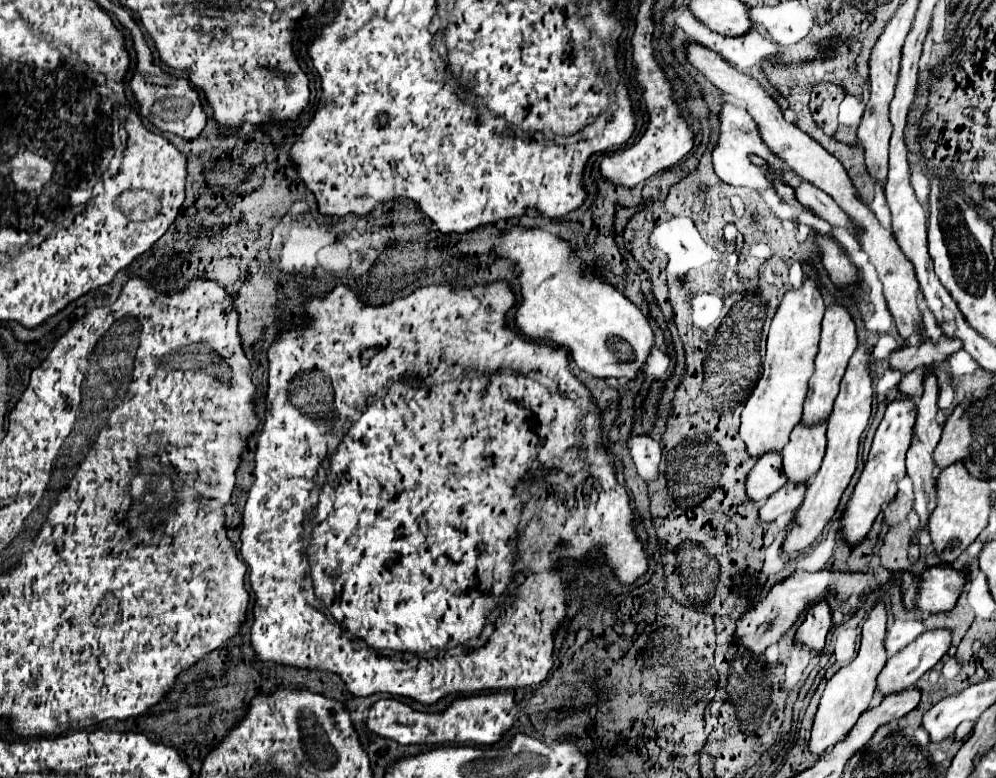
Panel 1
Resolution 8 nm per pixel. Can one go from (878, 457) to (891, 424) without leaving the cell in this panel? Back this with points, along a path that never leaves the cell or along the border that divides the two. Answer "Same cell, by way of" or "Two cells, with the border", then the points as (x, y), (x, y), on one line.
Same cell, by way of (888, 456)

